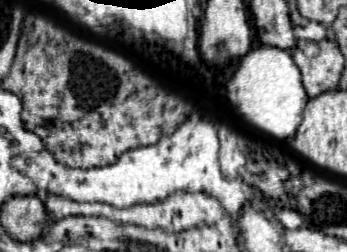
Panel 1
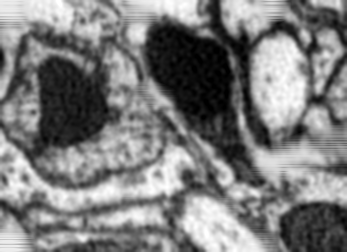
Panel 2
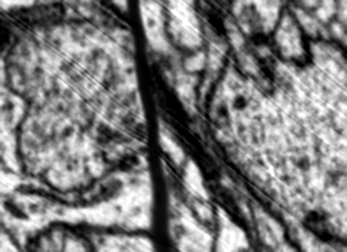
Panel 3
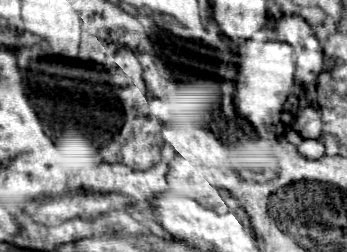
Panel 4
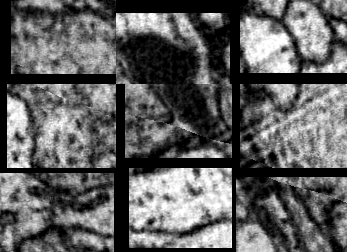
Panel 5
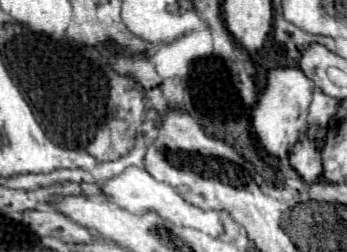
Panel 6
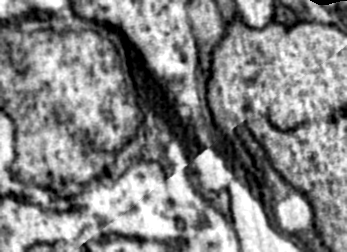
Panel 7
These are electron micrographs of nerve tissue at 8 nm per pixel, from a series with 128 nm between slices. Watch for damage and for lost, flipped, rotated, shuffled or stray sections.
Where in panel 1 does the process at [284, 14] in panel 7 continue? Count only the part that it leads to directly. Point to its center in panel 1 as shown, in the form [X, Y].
[322, 72]

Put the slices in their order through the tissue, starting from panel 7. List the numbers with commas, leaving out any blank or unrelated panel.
7, 3, 5, 1, 2, 4, 6

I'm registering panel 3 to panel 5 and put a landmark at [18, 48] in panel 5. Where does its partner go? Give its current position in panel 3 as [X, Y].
[43, 61]

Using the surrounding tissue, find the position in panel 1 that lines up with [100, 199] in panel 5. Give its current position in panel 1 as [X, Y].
[96, 172]

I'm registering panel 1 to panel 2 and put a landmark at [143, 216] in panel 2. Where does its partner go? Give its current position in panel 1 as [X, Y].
[152, 199]

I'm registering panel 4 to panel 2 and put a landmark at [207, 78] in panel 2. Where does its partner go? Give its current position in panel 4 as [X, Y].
[195, 67]

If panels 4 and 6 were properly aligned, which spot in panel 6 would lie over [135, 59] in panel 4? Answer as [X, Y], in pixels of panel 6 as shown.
[142, 71]

